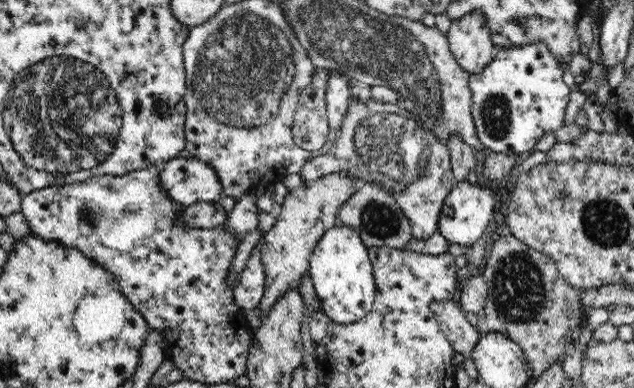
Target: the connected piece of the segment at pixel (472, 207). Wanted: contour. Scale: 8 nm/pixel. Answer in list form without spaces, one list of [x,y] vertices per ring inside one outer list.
[[[464,180],[450,191],[442,205],[440,217],[438,217],[438,231],[448,240],[448,245],[464,247],[474,245],[482,237],[482,233],[490,225],[490,221],[501,218],[507,198],[502,197],[502,193],[499,194],[498,187],[492,189],[494,190],[484,189],[476,184],[471,185]]]

